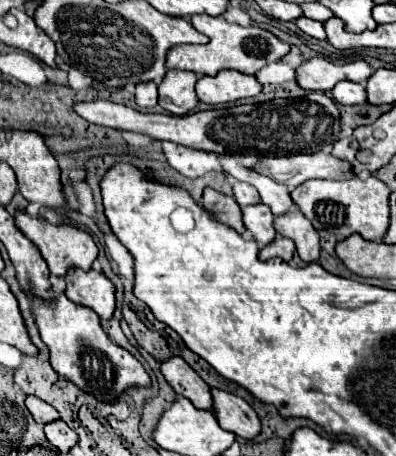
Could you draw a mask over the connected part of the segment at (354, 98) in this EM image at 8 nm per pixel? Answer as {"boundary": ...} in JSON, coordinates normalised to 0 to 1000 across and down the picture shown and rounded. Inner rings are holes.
{"boundary":[[[859,180],[838,197],[838,211],[859,228],[924,228],[924,193],[899,180]]]}

